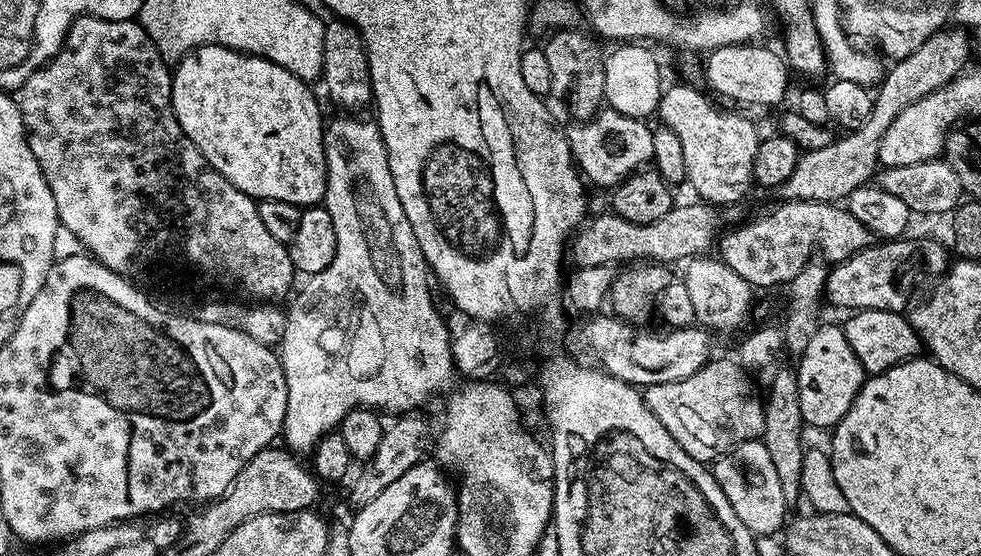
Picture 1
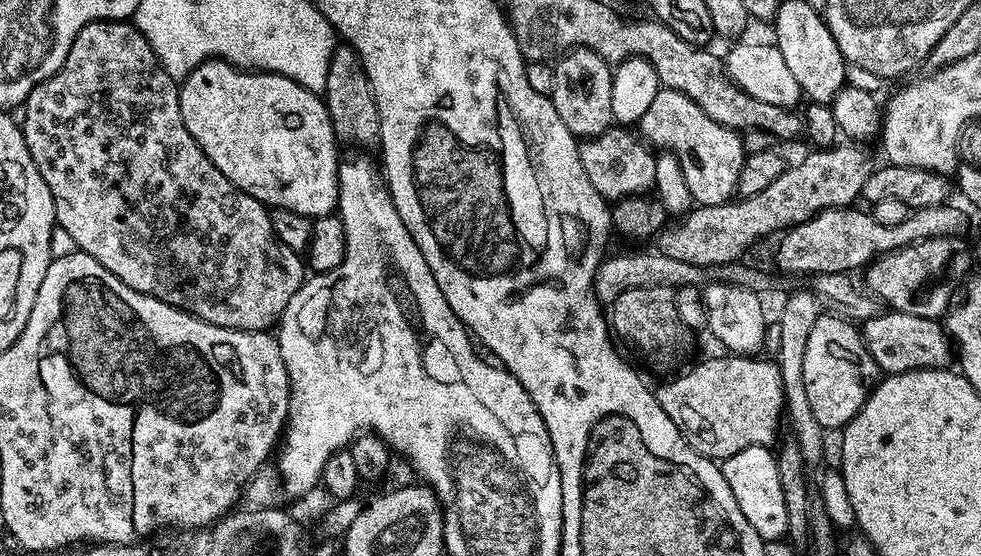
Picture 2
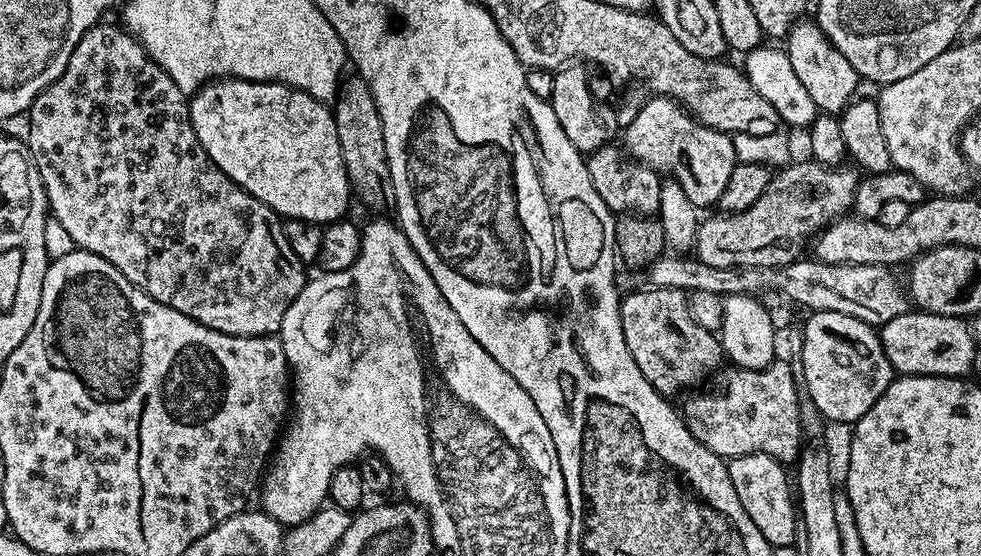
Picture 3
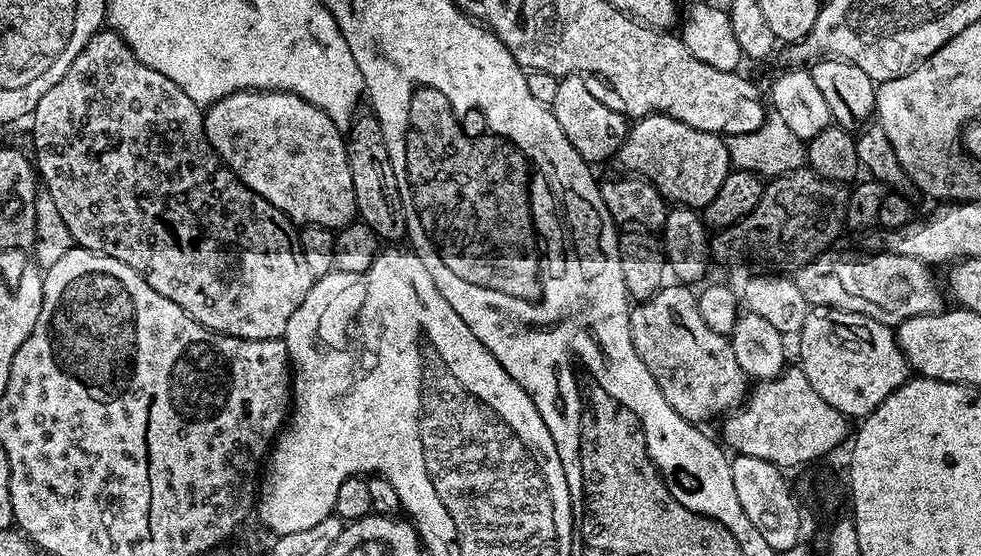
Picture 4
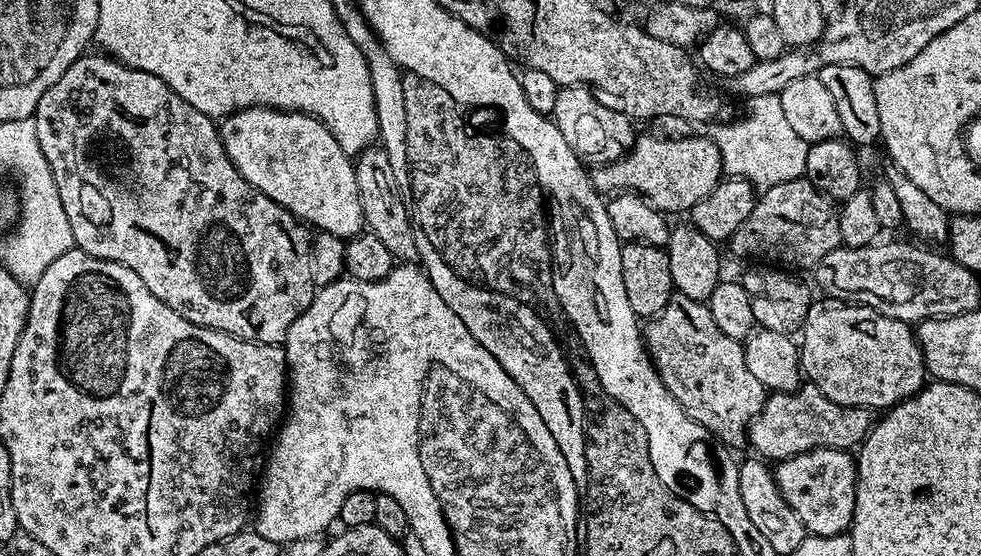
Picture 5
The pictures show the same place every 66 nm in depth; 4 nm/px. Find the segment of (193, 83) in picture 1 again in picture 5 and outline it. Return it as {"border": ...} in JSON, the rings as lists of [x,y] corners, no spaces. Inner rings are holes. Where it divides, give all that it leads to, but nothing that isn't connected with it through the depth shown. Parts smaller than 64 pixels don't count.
{"border":[[[242,108],[231,116],[223,117],[218,131],[230,162],[234,162],[246,182],[271,200],[277,200],[297,220],[341,238],[354,237],[365,227],[353,157],[338,146],[338,138],[334,138],[334,134],[330,134],[330,130],[318,118],[307,116],[304,112],[278,108]]]}

